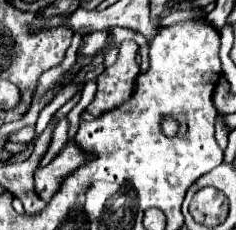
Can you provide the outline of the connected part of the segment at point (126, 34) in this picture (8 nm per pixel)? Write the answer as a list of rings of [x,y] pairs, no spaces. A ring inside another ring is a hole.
[[[122,27],[110,28],[109,35],[112,41],[117,45],[120,45],[125,40],[136,39],[136,43],[142,45],[142,51],[140,51],[140,55],[142,55],[142,71],[148,69],[148,41],[144,39],[144,35],[140,35],[140,33],[136,31]]]

